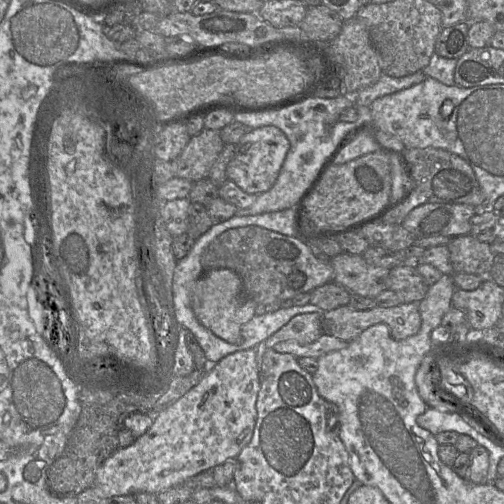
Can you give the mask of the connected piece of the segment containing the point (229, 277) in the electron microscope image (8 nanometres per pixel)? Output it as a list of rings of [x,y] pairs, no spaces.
[[[226,268],[203,272],[191,291],[191,307],[197,320],[214,335],[231,344],[242,343],[241,327],[255,315],[257,305],[244,293],[239,275]]]

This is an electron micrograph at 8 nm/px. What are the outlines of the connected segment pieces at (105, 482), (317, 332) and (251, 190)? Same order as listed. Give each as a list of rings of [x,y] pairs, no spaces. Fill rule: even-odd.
[[[256,350],[237,351],[222,358],[197,385],[177,401],[153,417],[151,427],[126,448],[118,448],[98,468],[93,488],[100,497],[134,495],[145,492],[158,493],[175,486],[182,486],[197,474],[212,470],[227,460],[235,460],[251,441],[257,421],[256,402],[260,390],[260,369]]]
[[[312,312],[294,316],[287,324],[265,340],[267,349],[273,348],[279,342],[288,340],[293,340],[301,345],[316,341],[323,333],[322,313]]]
[[[277,127],[248,129],[236,144],[235,154],[226,167],[226,177],[248,194],[261,194],[275,183],[289,149],[288,138]]]

